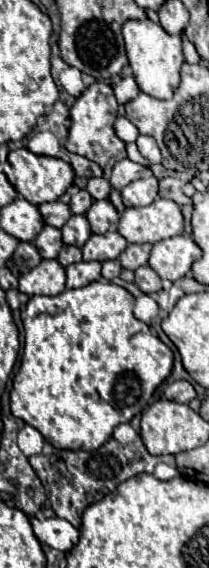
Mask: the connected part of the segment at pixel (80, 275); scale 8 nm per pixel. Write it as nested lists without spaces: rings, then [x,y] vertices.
[[[78,262],[70,264],[66,268],[66,288],[82,288],[90,282],[96,282],[102,278],[100,274],[100,264],[98,262]]]

